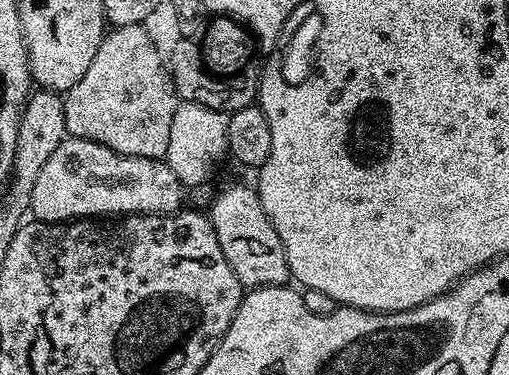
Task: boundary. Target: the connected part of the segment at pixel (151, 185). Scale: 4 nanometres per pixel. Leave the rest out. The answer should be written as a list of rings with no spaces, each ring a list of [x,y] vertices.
[[[68,137],[58,147],[54,155],[46,159],[42,172],[34,183],[31,216],[47,225],[59,225],[81,219],[119,219],[125,215],[171,215],[181,208],[180,200],[186,193],[178,175],[170,171],[167,161],[151,161],[141,157],[121,157],[105,145],[86,139]]]

